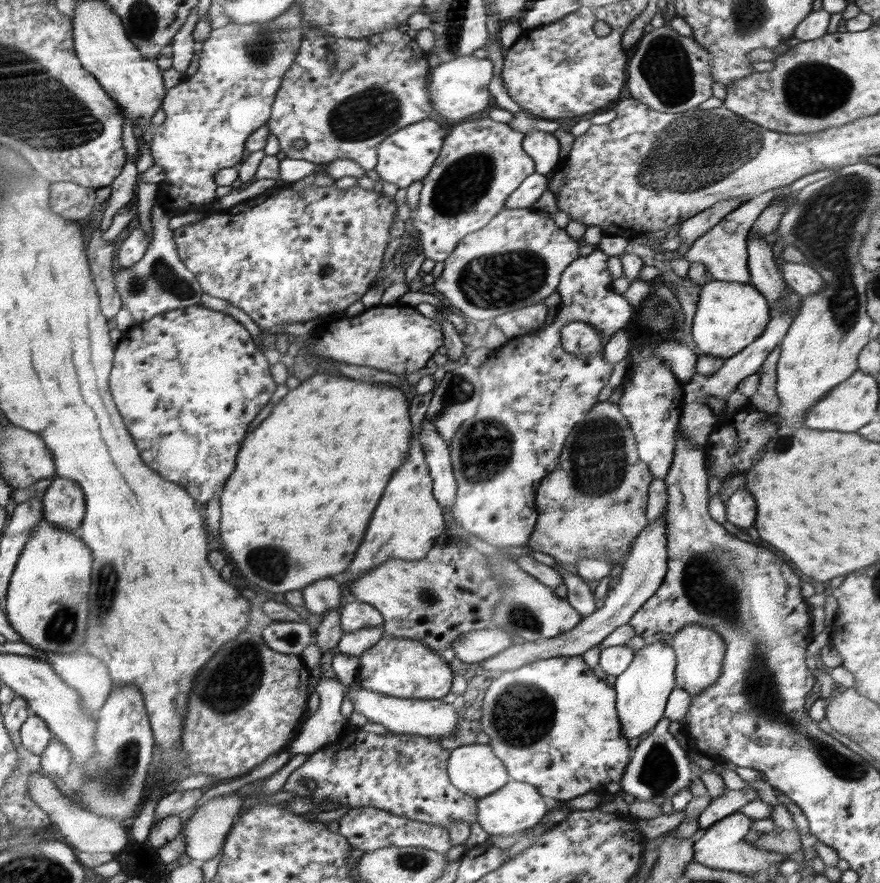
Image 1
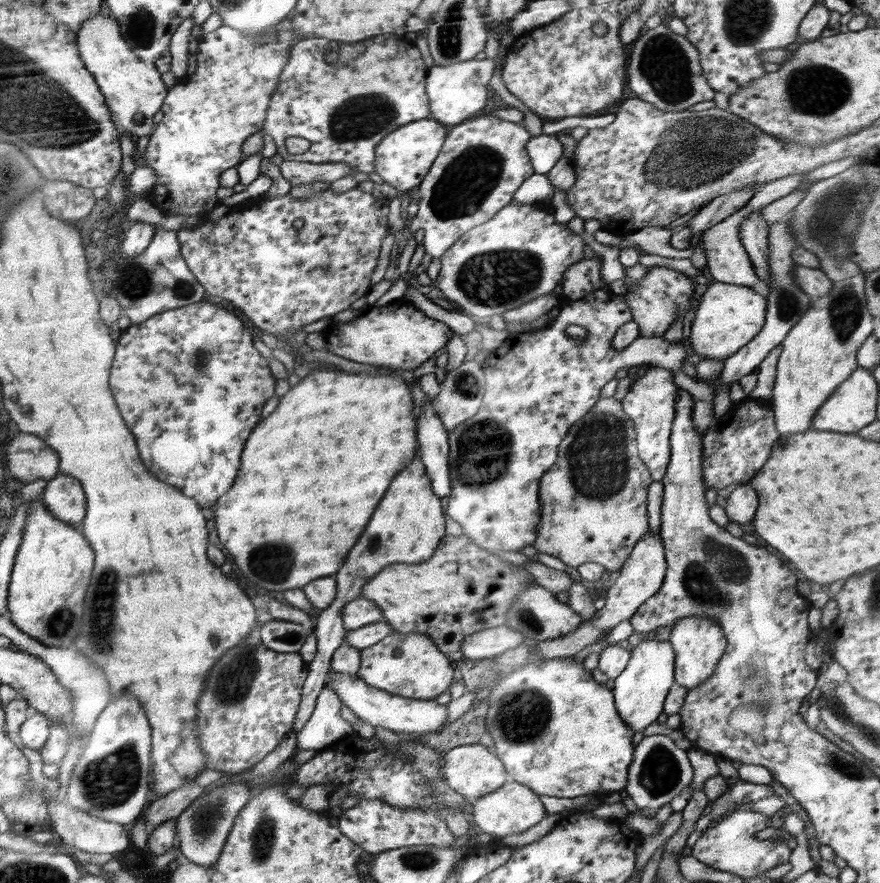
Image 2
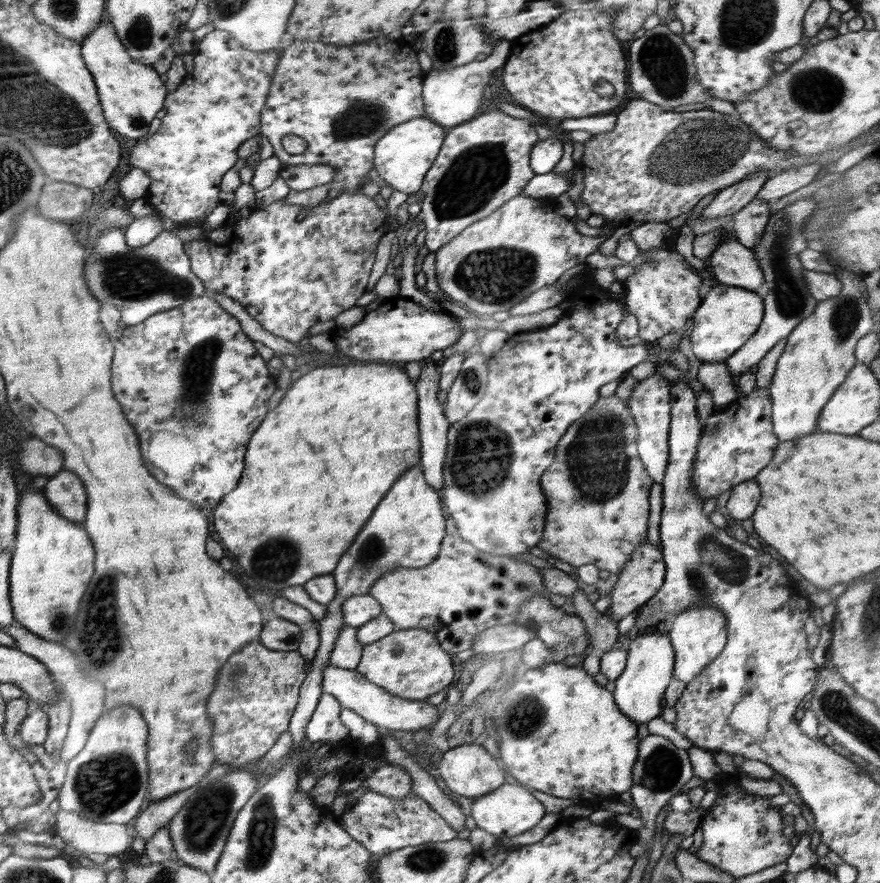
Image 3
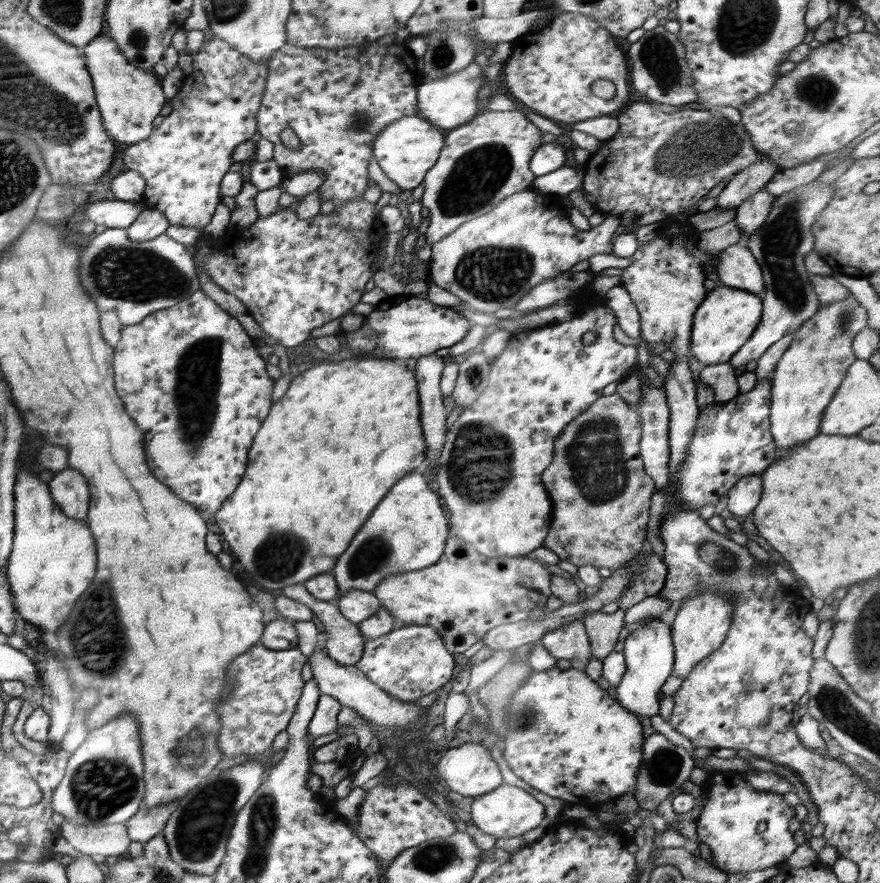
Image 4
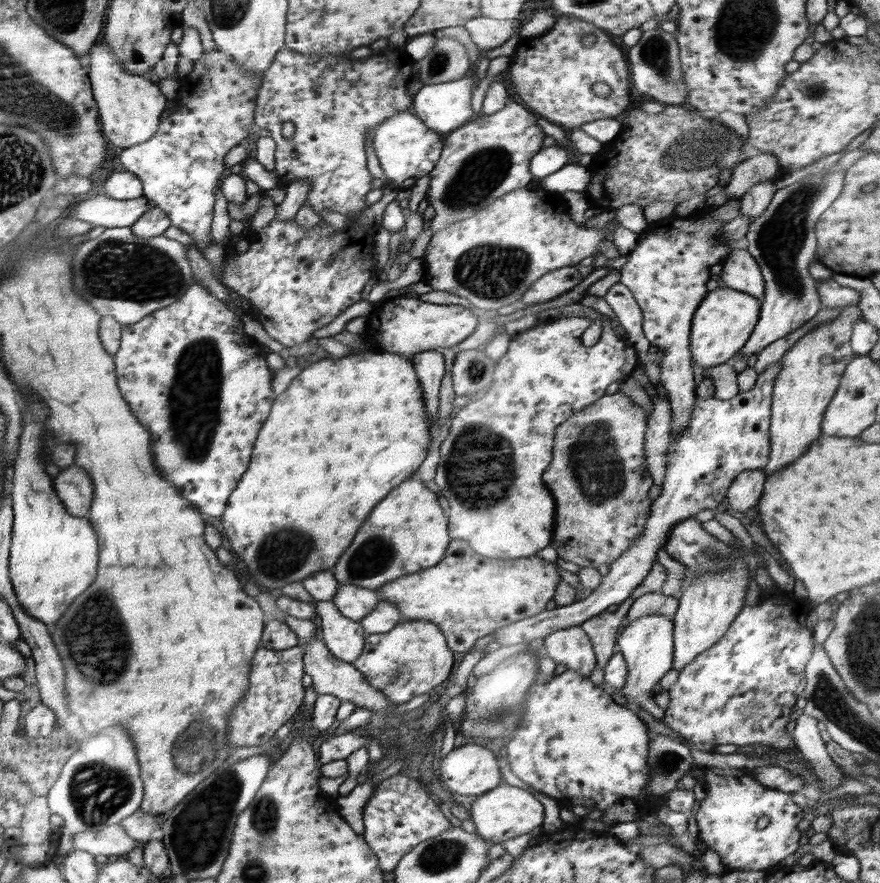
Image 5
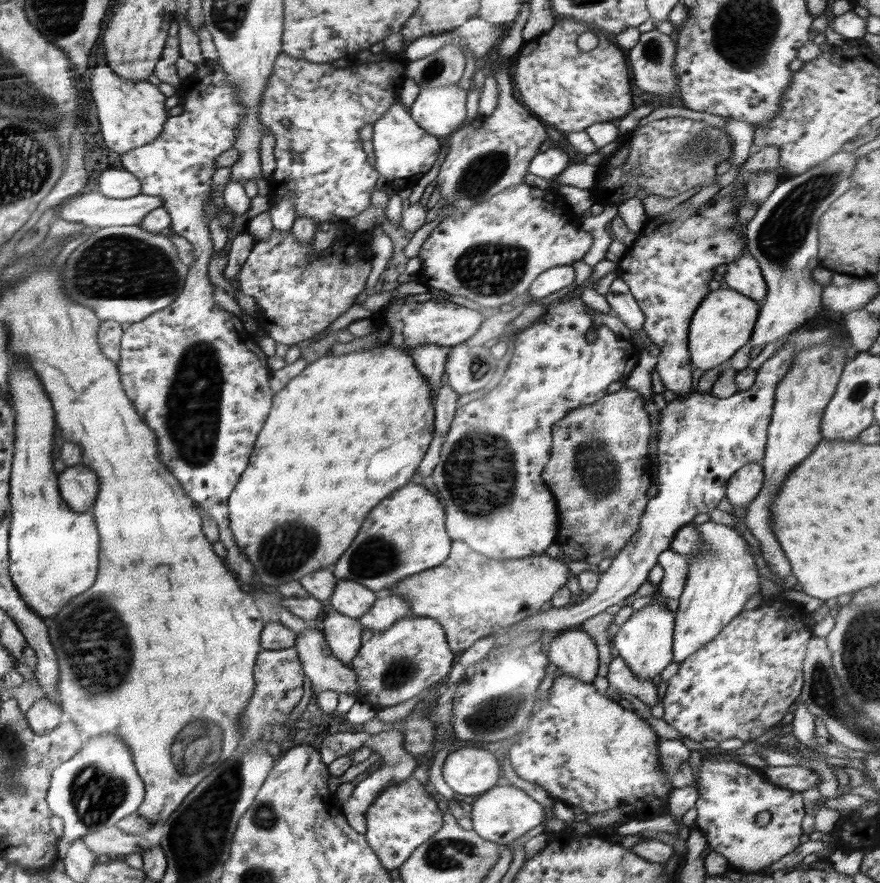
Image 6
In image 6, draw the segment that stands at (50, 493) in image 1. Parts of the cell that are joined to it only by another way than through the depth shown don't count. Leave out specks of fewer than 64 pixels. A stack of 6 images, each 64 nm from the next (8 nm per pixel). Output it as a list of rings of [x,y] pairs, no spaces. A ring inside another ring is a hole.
[[[78,463],[70,468],[61,468],[58,480],[61,498],[71,510],[82,514],[92,509],[101,490],[94,470]]]

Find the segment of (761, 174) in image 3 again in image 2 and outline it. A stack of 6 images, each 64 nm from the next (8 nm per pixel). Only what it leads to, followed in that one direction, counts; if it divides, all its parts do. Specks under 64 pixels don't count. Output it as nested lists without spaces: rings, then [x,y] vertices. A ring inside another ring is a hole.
[[[742,187],[742,189],[720,195],[712,199],[712,202],[702,206],[688,222],[692,234],[691,238],[693,238],[690,244],[694,244],[697,232],[706,232],[710,227],[722,222],[722,219],[734,214],[736,210],[744,208],[746,202],[750,202],[754,193],[754,187]]]

